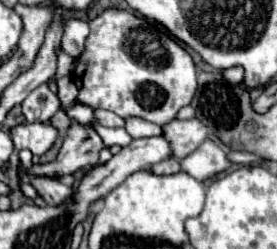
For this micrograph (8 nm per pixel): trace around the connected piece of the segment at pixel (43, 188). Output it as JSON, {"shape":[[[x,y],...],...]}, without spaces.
{"shape":[[[18,172],[20,180],[24,184],[30,184],[36,188],[36,192],[44,198],[46,204],[60,204],[72,196],[72,188],[60,184],[56,178],[50,176],[34,176],[32,172]]]}

